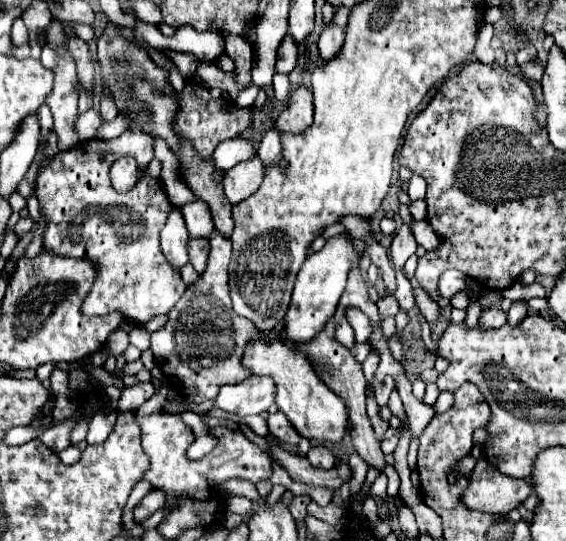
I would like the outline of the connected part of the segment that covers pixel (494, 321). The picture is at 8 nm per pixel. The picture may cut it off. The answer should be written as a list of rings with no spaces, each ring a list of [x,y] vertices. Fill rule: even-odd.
[[[502,308],[484,310],[482,316],[480,316],[480,322],[478,322],[480,328],[498,328],[498,326],[504,326],[504,324],[506,324],[506,312]]]

